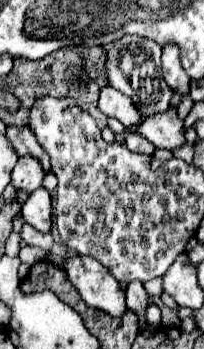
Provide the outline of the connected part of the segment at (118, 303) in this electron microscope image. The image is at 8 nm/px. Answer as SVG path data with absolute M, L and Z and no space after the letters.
M83 255L69 257L65 261L65 273L89 307L99 307L111 317L125 315L125 291L99 261Z

